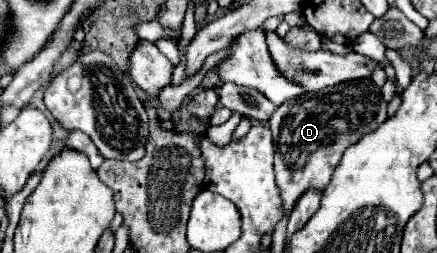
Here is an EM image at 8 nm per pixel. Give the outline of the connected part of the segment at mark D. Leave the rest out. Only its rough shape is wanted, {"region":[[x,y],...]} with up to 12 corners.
{"region":[[370,79],[310,91],[270,119],[284,215],[324,191],[384,121]]}

